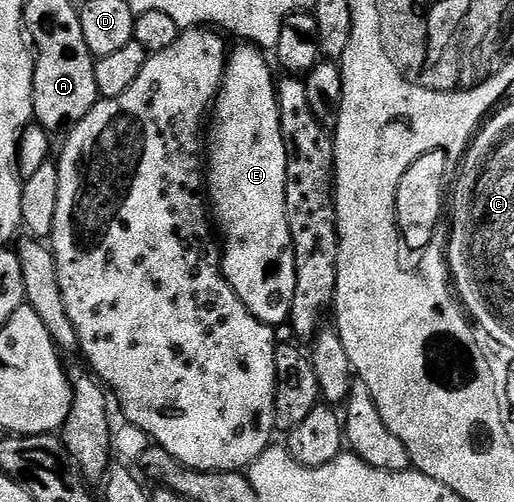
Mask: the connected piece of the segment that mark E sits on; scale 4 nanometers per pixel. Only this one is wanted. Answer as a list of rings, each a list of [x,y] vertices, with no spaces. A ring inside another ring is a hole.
[[[250,43],[236,46],[226,58],[223,79],[213,102],[215,118],[211,121],[207,161],[205,157],[205,189],[211,192],[209,209],[214,224],[216,221],[227,236],[221,260],[224,281],[257,320],[278,327],[289,317],[286,308],[279,309],[279,260],[289,249],[283,212],[287,152],[279,130],[279,100],[276,84],[271,83],[268,58],[263,58],[259,54],[262,52]]]

